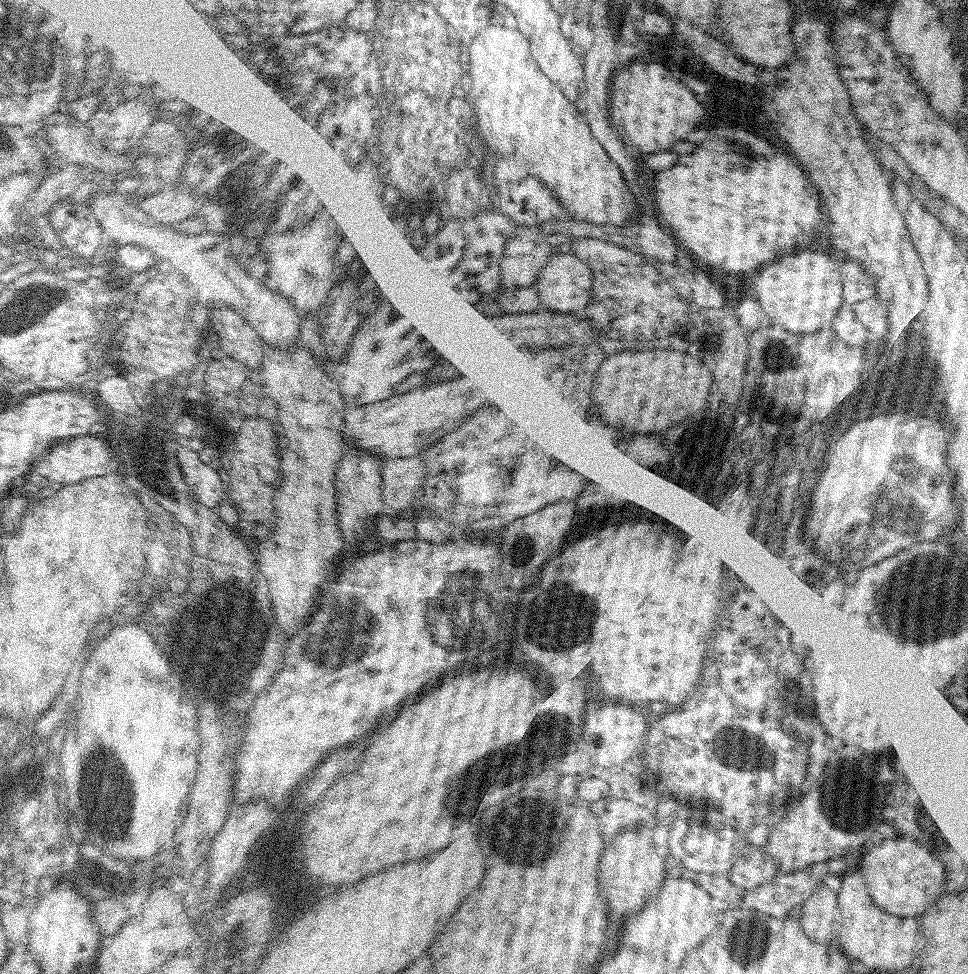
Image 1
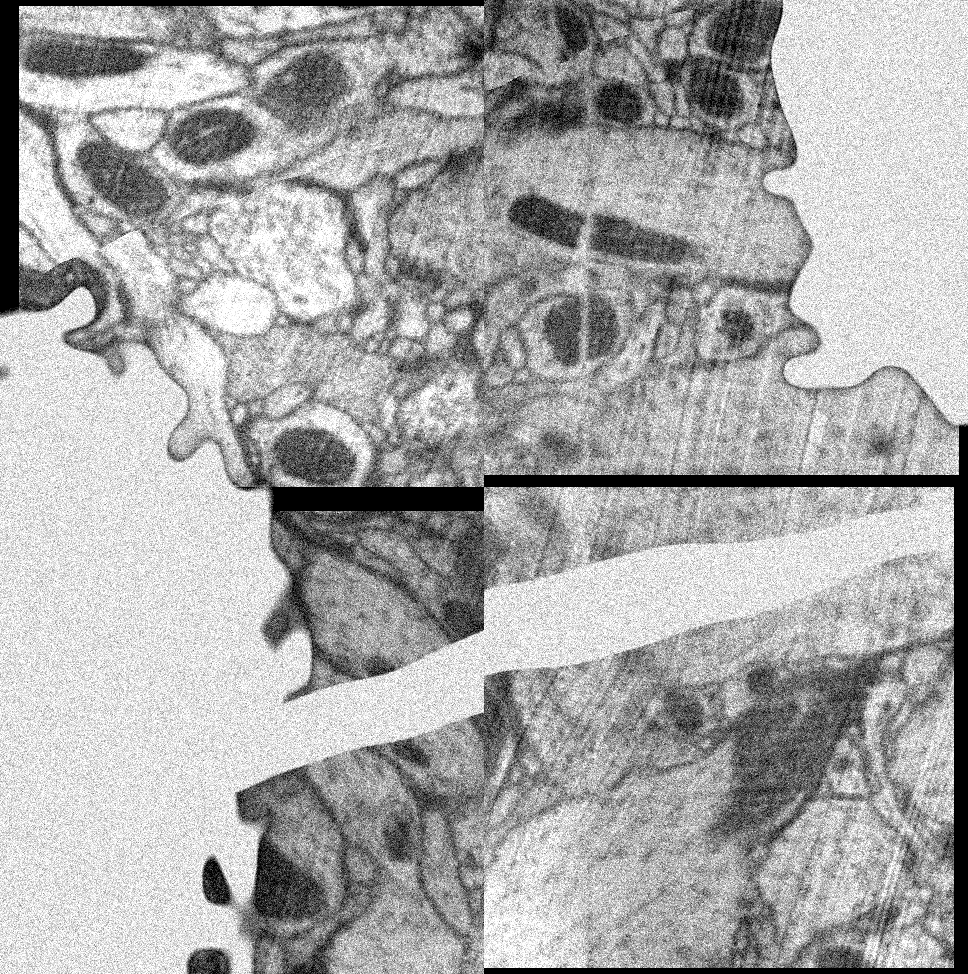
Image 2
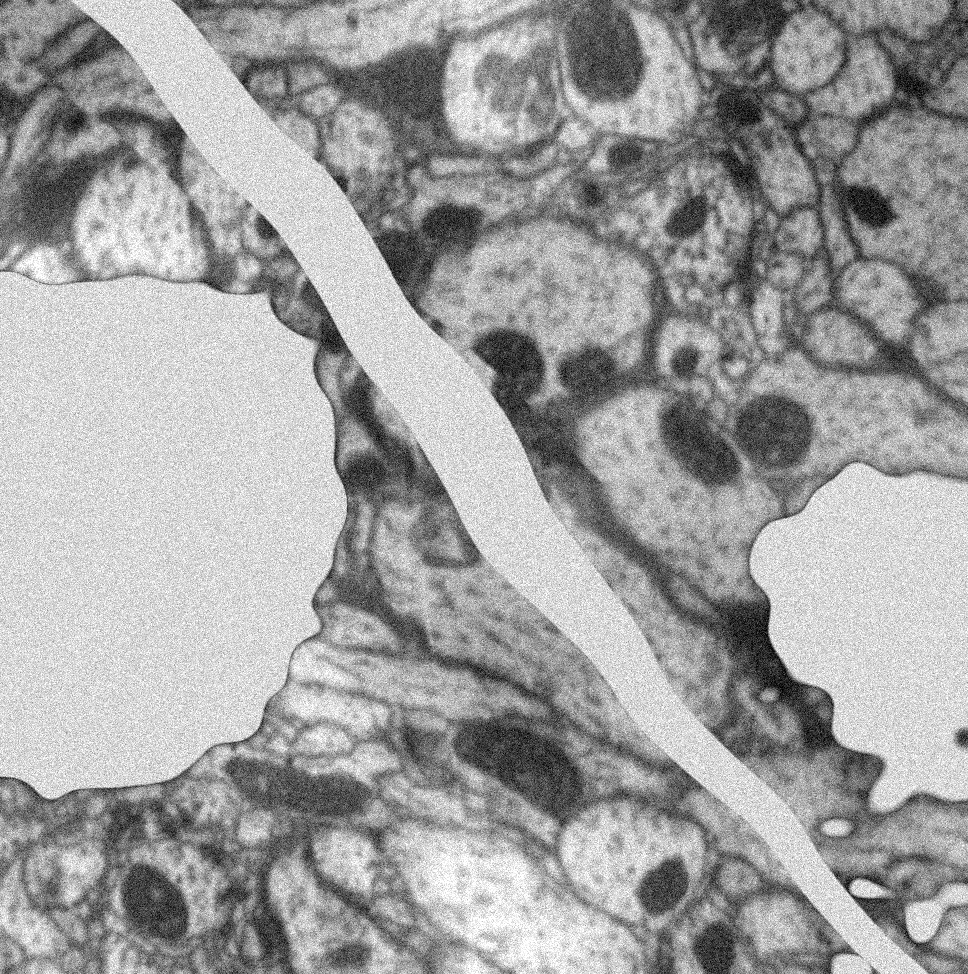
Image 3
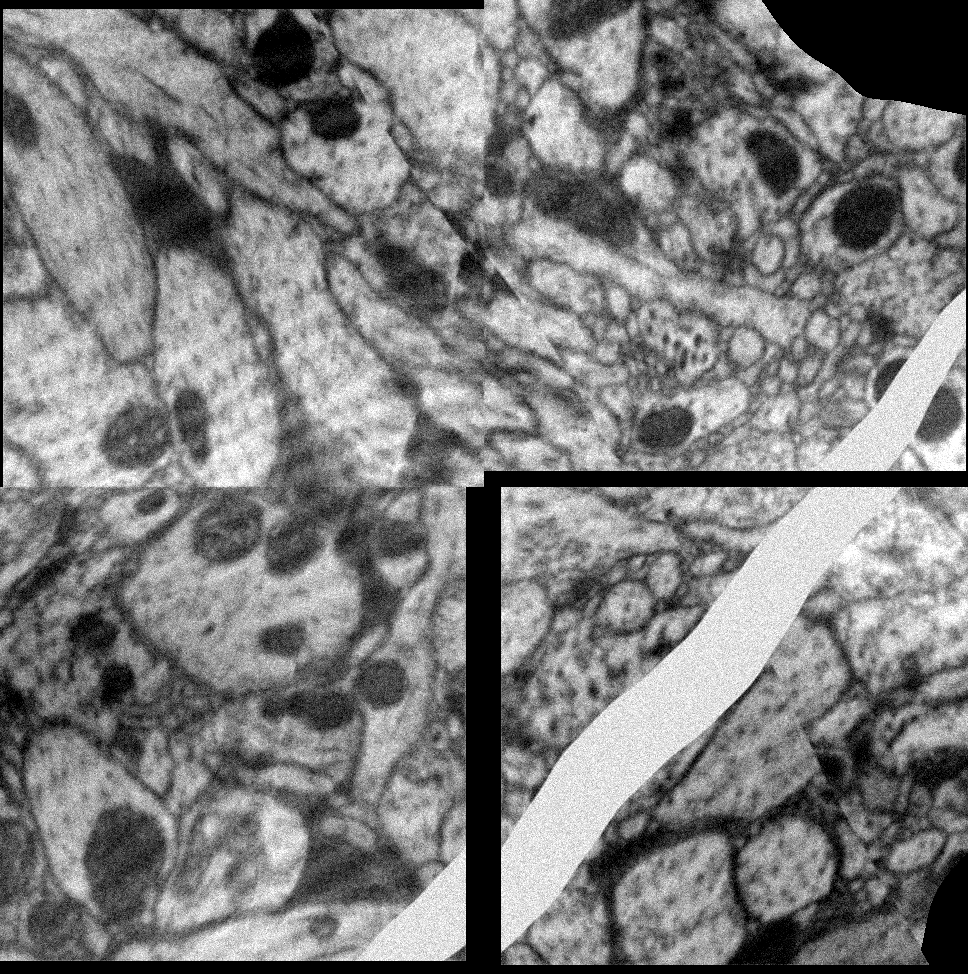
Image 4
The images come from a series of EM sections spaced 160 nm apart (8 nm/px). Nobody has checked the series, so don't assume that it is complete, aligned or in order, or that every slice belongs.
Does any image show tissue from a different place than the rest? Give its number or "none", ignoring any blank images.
2

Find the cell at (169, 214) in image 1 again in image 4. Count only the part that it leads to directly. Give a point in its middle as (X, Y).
(824, 333)

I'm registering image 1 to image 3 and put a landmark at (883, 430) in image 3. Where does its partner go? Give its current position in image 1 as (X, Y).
(524, 930)

